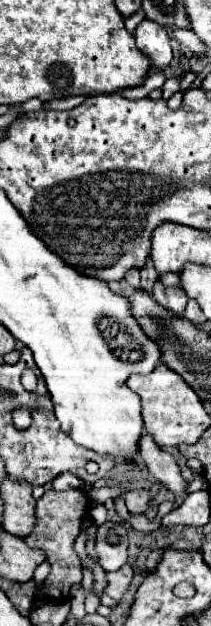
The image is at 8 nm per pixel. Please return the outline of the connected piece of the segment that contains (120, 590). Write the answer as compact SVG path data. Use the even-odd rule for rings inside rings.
M127 565L127 573L125 573L125 569L119 569L115 573L105 573L105 579L107 579L105 595L113 597L119 603L123 599L123 593L129 589L129 583L131 583L131 577L133 577L129 573L133 573L131 565Z

